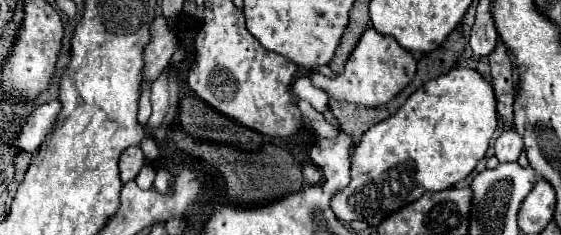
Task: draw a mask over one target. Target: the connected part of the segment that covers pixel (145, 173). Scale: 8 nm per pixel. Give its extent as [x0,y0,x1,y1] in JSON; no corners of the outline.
[135,165,155,190]

